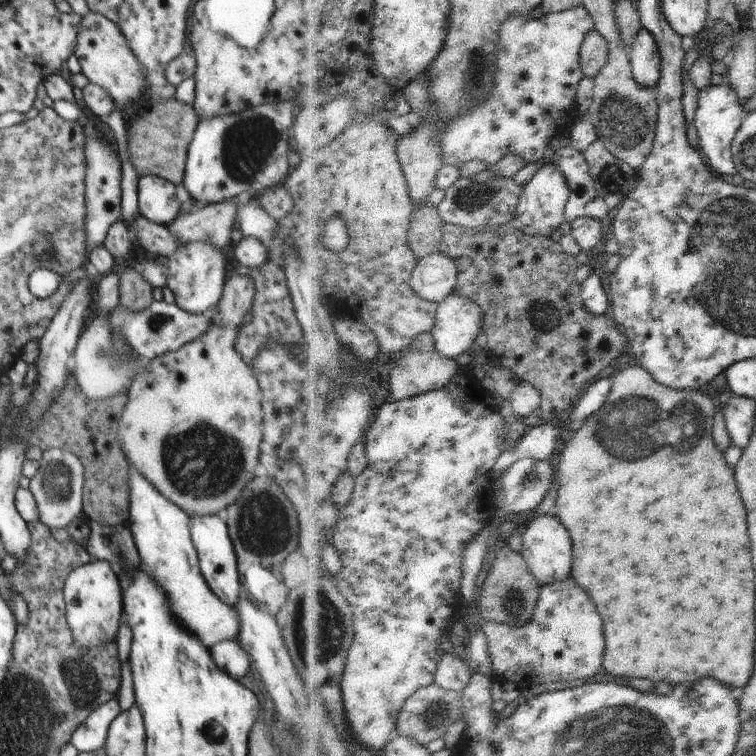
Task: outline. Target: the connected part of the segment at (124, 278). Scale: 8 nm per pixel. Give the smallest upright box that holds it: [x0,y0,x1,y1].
[119,268,154,311]

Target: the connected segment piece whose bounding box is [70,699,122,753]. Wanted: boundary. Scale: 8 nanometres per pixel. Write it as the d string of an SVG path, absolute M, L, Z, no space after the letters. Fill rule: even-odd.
M110 699L98 705L74 731L72 743L80 753L93 753L104 748L110 723L122 712L120 703Z

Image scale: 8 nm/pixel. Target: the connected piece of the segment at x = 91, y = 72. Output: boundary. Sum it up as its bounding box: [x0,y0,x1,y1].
[74,12,145,109]

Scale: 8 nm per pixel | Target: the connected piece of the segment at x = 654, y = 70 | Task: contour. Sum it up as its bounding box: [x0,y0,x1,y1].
[634,28,663,89]

